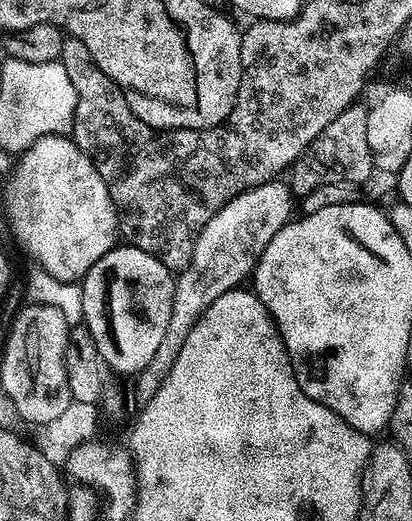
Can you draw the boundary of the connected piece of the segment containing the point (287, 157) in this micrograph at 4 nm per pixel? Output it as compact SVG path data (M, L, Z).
M258 19L250 23L247 29L244 29L244 44L240 47L242 78L238 88L238 98L232 107L232 111L226 116L225 121L220 125L213 125L207 129L154 129L148 123L144 123L134 114L132 107L128 107L128 99L124 90L115 81L108 79L108 75L104 75L104 71L100 71L100 67L96 67L92 55L88 55L88 47L84 47L84 43L80 43L80 39L75 37L66 35L62 38L62 55L60 60L64 71L68 71L68 79L72 82L72 87L76 91L76 113L74 115L72 139L84 150L91 163L96 167L96 171L100 171L100 179L104 179L104 187L108 187L108 195L112 199L114 210L118 216L118 232L121 240L135 245L137 249L144 251L148 255L152 255L157 261L164 263L166 269L171 271L186 269L192 259L192 251L196 247L196 239L200 235L200 231L204 231L204 223L208 223L208 219L212 219L212 215L216 215L216 211L220 211L220 207L224 207L224 203L236 199L236 195L240 195L252 187L262 185L265 181L275 180L279 175L285 174L297 157L310 146L315 133L326 129L322 126L322 121L316 120L316 118L322 117L322 113L319 109L315 109L312 103L312 89L300 87L296 79L296 74L300 71L302 61L300 60L300 55L296 55L296 47L298 45L289 36L285 37L282 34L286 28L288 28L288 25L285 21L264 21Z

